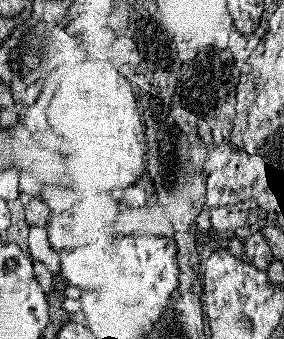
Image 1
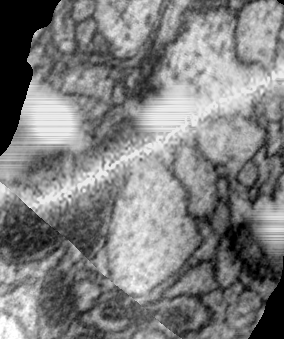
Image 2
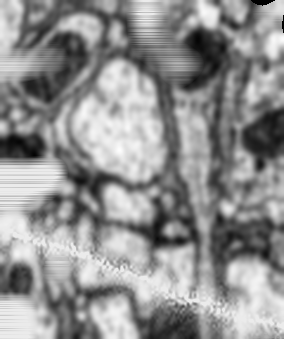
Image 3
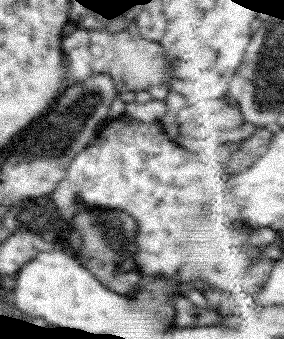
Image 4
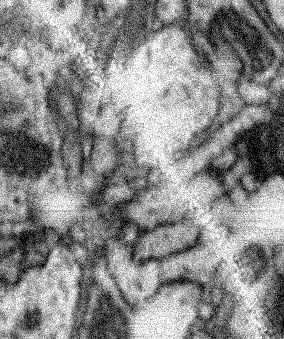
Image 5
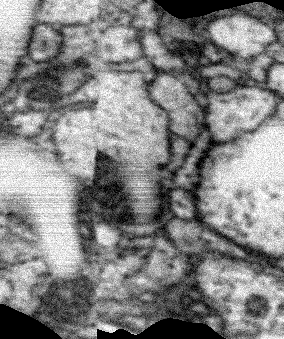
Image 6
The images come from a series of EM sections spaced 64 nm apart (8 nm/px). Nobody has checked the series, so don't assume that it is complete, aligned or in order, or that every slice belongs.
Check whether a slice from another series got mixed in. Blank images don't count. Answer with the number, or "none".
4

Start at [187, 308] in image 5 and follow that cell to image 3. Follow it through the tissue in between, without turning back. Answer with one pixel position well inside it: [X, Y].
[112, 315]

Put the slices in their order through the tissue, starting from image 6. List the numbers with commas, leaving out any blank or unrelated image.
6, 2, 1, 3, 5

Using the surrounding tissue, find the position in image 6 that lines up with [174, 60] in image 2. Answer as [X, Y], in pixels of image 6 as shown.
[232, 224]

